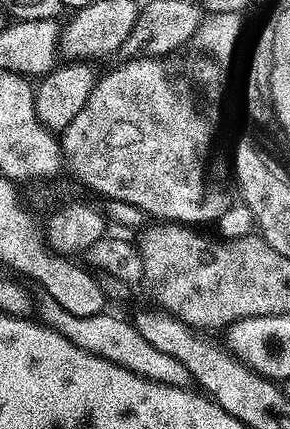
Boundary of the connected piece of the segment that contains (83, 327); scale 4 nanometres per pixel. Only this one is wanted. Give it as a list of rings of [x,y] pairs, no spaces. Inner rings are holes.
[[[49,307],[43,321],[49,328],[57,329],[59,335],[71,339],[71,343],[75,343],[77,347],[83,347],[85,351],[91,351],[119,367],[127,367],[137,375],[180,389],[188,389],[194,384],[191,371],[187,371],[187,367],[179,363],[179,359],[171,359],[171,355],[163,355],[163,351],[158,351],[152,343],[147,343],[147,339],[143,339],[143,335],[139,335],[139,331],[133,326],[132,320],[125,318],[124,321],[121,317],[112,317],[111,313],[106,311],[99,315],[71,315],[71,311]]]

